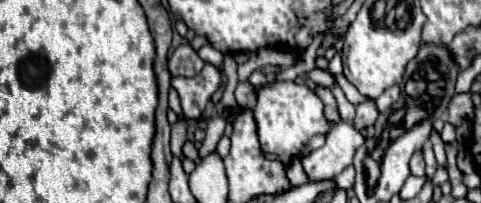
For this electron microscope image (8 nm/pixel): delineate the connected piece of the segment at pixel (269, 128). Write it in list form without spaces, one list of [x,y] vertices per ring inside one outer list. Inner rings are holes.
[[[271,82],[257,90],[257,104],[253,108],[253,118],[257,124],[259,144],[265,152],[277,154],[283,162],[299,156],[303,146],[315,134],[327,134],[331,130],[331,122],[325,118],[325,106],[313,90],[305,84],[295,82]]]

